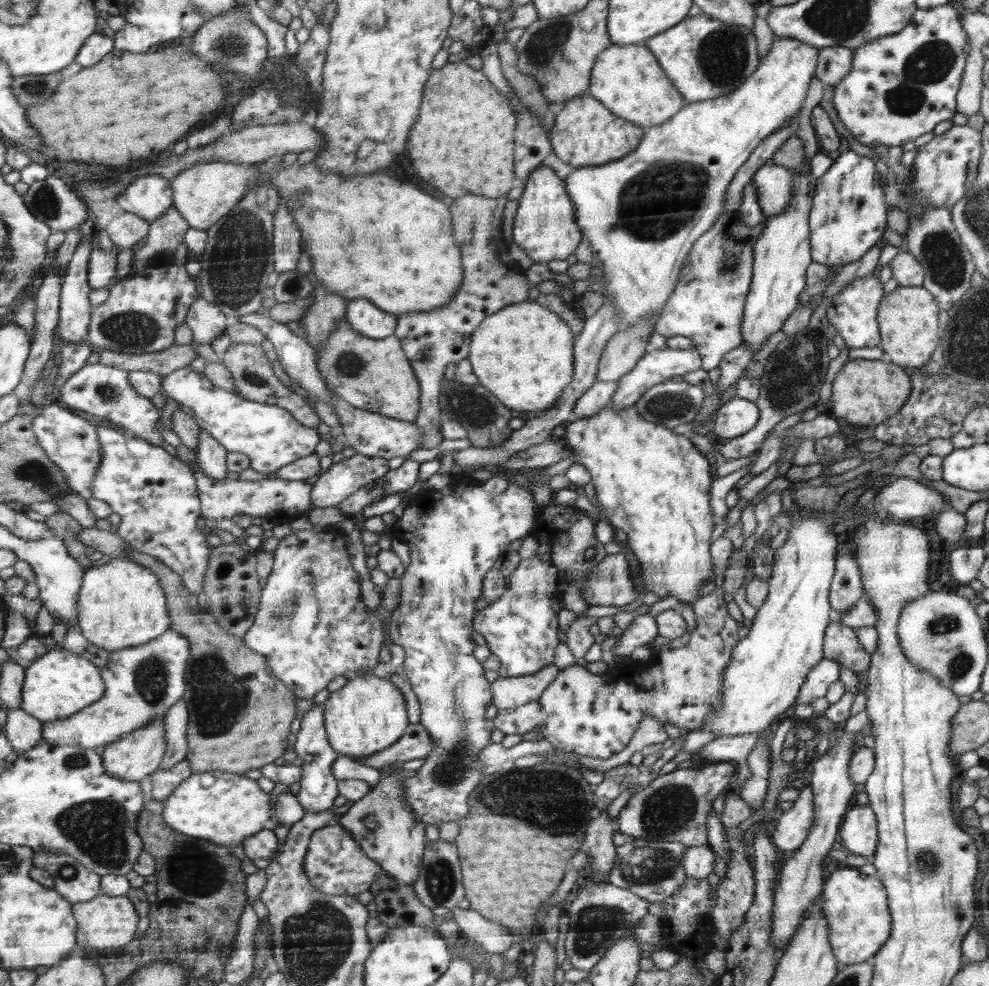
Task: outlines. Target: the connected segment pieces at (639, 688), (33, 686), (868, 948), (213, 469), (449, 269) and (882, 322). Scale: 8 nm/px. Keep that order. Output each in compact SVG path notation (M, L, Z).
M718 587L708 596L702 596L692 603L692 610L696 613L696 628L684 640L672 644L671 648L656 649L648 661L633 663L624 660L621 666L607 671L603 676L591 675L585 666L577 664L562 669L556 680L536 700L498 712L494 726L505 735L540 731L544 739L558 751L602 759L610 758L618 754L618 750L626 748L644 715L656 717L656 721L663 725L675 724L680 730L699 730L706 721L706 715L710 715L712 707L722 703L722 673L726 672L726 665L730 664L734 646L741 640L738 636L740 623L728 614L724 593L723 587Z
M57 648L27 668L22 709L45 722L69 719L102 700L106 689L101 667L71 650Z
M840 866L832 873L822 892L824 917L830 925L831 946L842 964L858 964L873 958L890 938L892 917L888 910L886 888L874 876L862 874L858 867Z
M202 428L200 439L199 462L201 466L215 480L228 480L228 456L230 451L220 443L207 429Z
M282 160L276 165L270 180L278 190L279 202L286 204L294 214L294 224L298 226L302 238L302 250L307 250L313 263L312 280L322 284L327 291L348 301L369 299L382 310L398 317L442 307L452 301L454 293L462 285L465 270L461 262L461 248L456 240L452 240L448 204L384 174L342 178L320 169L314 160L308 164L295 161L290 165Z
M922 285L898 286L887 294L877 310L881 335L879 348L884 351L885 359L915 370L931 361L930 356L938 346L938 310L938 301Z

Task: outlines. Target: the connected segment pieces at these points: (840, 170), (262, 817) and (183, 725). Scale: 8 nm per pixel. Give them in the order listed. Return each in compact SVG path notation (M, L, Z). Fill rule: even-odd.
M849 148L841 153L822 177L816 180L813 208L810 209L809 228L812 238L813 260L828 266L841 266L856 262L862 254L874 246L884 234L887 226L888 209L884 200L882 175L876 170L874 160L860 156Z
M215 771L213 774L218 782L210 788L202 784L202 773L193 774L182 781L165 803L166 823L184 834L210 838L220 844L240 844L244 838L261 833L264 824L271 820L268 793L264 794L258 788L256 780L238 773Z
M180 704L174 711L166 716L166 738L168 738L169 748L166 753L165 761L160 769L172 769L178 763L188 758L188 728L190 728L190 712L188 705Z

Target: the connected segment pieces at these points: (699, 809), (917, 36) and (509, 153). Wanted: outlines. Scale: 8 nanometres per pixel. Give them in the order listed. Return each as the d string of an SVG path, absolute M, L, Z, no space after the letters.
M734 761L716 764L685 764L660 775L638 793L634 793L618 816L618 833L626 839L647 842L680 842L686 847L707 845L707 815L712 800L718 798L734 776Z
M952 3L917 9L910 24L896 34L868 41L855 51L853 68L834 88L832 106L846 130L869 147L900 146L918 136L932 132L942 120L952 120L956 114L956 92L964 72L966 30Z
M464 60L457 63L447 62L440 70L434 69L434 78L430 78L430 82L426 82L426 98L422 98L422 114L418 114L418 122L414 122L414 130L410 130L410 150L408 150L408 156L410 156L416 172L428 184L438 188L446 196L460 198L464 194L482 194L483 197L488 196L488 198L503 197L506 193L510 193L510 190L517 184L516 176L512 174L512 162L514 162L512 156L514 156L514 128L517 128L518 122L514 112L512 112L512 108L510 108L510 104L508 104L508 100L502 96L502 90L498 90L482 70L475 70L466 64Z

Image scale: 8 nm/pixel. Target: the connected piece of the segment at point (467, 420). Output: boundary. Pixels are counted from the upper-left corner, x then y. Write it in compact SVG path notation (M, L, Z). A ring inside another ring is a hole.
M447 381L442 382L443 390L440 402L441 418L444 422L456 421L460 423L467 432L467 438L475 447L495 448L508 440L513 430L510 430L508 423L516 414L501 404L484 386L474 384L460 384L460 382ZM446 388L446 390L444 390Z

